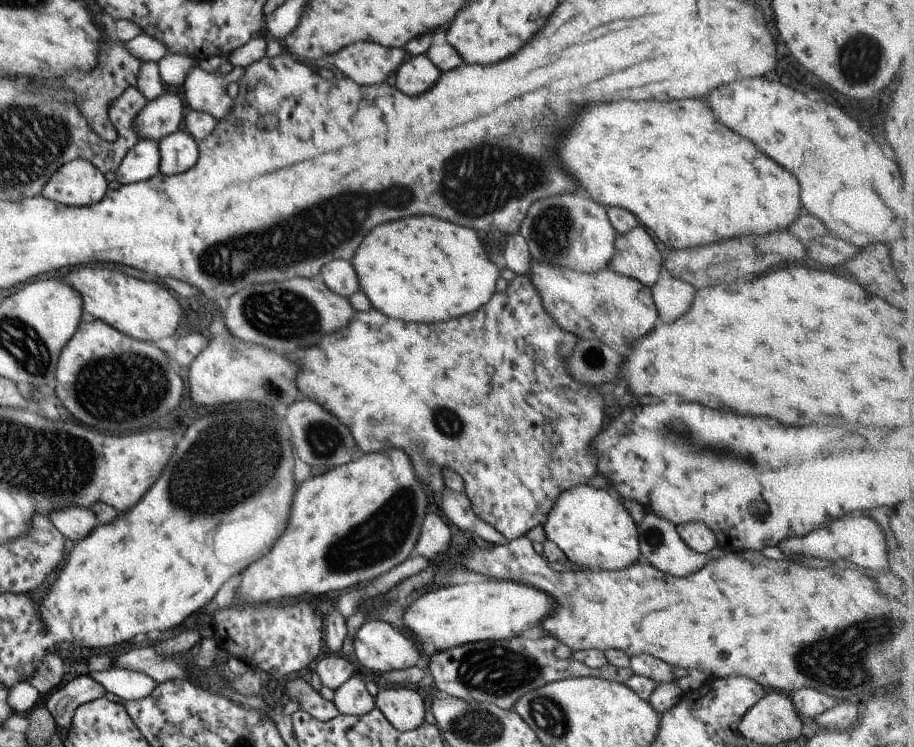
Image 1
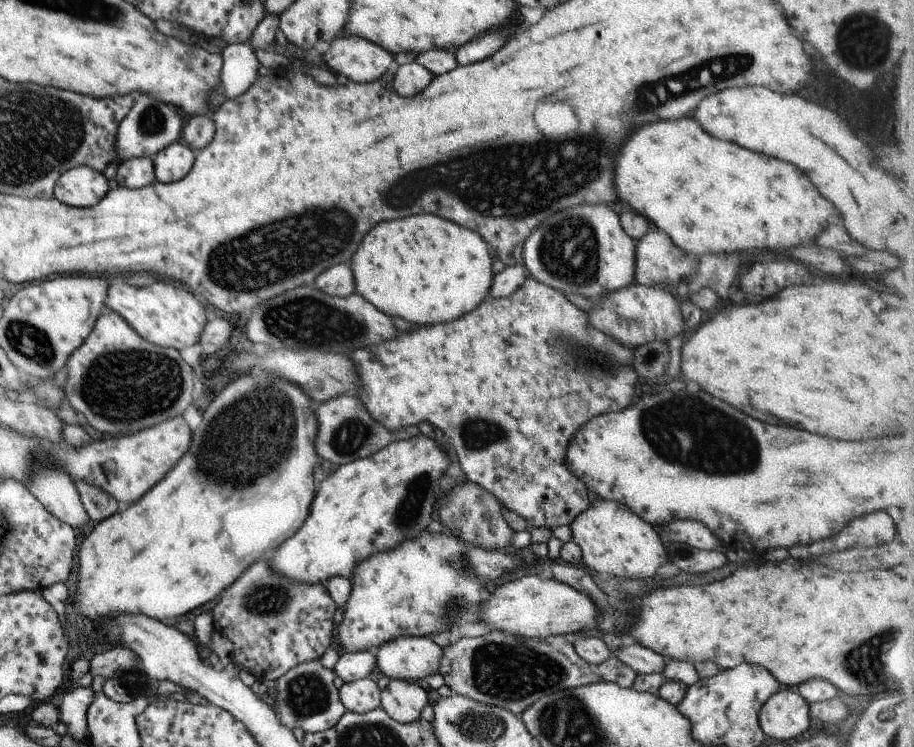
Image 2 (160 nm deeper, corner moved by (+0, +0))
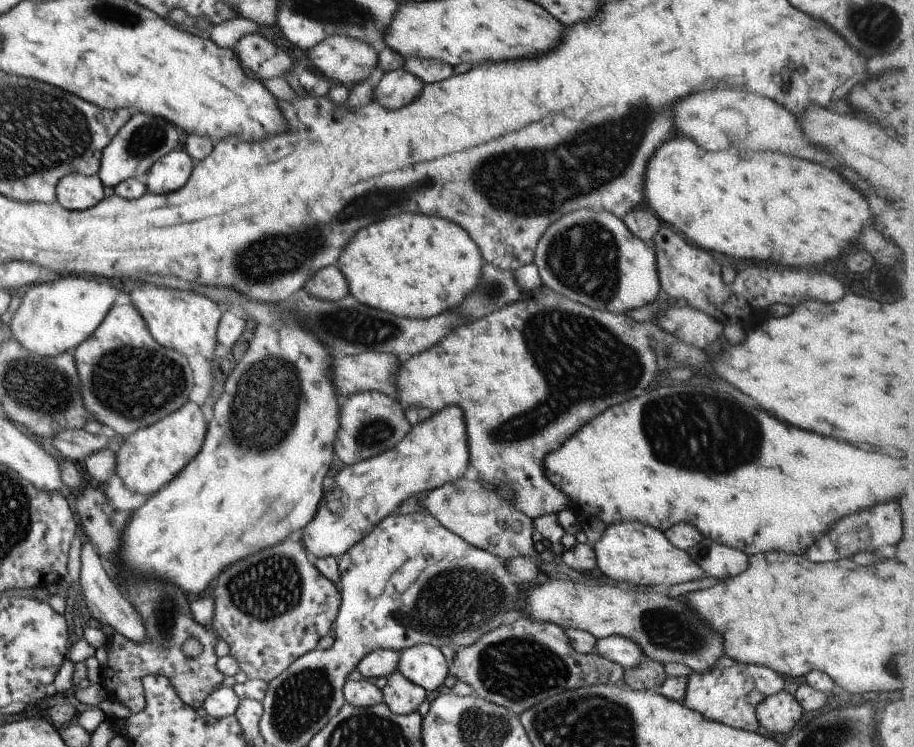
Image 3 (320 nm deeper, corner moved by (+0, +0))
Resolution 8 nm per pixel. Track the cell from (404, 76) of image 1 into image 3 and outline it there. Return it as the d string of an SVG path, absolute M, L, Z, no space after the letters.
M398 68L384 73L379 84L374 88L373 96L377 104L385 108L401 108L409 104L421 92L423 84L413 74L405 72L403 68Z

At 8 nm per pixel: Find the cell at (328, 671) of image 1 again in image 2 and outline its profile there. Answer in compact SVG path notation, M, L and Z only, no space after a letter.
M373 650L359 651L356 653L340 654L332 671L344 683L357 679L364 679L376 666Z

